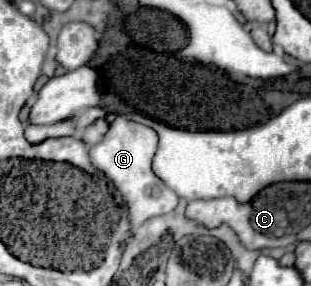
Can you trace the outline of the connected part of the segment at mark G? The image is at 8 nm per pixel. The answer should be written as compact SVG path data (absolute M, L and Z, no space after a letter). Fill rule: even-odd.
M117 115L117 119L109 125L105 139L89 149L93 165L103 171L123 193L129 205L129 217L133 227L141 225L149 217L171 213L179 203L179 197L151 169L151 159L157 151L157 143L159 137L151 127L127 119L125 115Z

